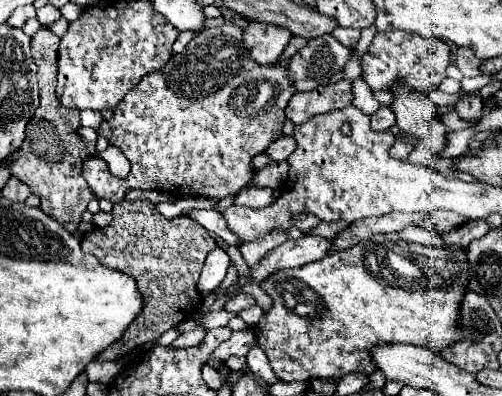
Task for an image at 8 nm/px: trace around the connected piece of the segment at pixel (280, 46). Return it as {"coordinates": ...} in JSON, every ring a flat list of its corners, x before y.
{"coordinates":[[252,21,244,29,244,45,250,57,260,65,272,65,286,49,292,33,288,29]]}

